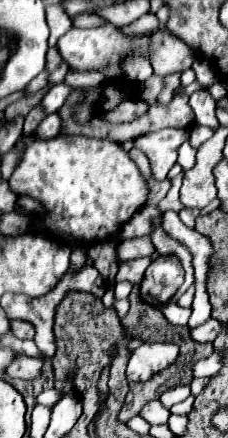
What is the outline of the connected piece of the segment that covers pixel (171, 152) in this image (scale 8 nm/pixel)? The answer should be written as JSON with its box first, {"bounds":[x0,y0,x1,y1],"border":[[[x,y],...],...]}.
{"bounds":[133,127,189,181],"border":[[[169,127],[169,129],[141,135],[141,137],[133,139],[133,143],[137,149],[141,149],[147,155],[153,177],[157,177],[157,181],[163,181],[167,177],[167,171],[177,161],[177,147],[187,137],[189,137],[187,129]]]}

